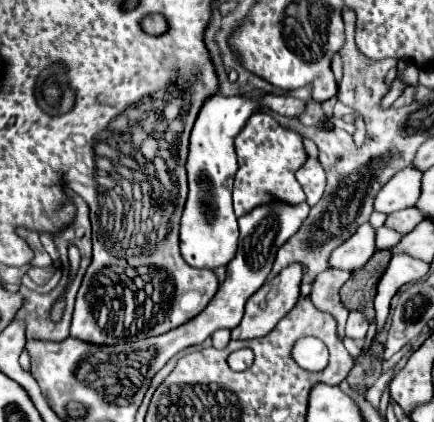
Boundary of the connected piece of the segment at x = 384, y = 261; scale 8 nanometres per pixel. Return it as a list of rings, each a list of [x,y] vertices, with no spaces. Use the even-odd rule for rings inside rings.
[[[388,249],[376,251],[374,257],[368,261],[368,265],[352,271],[350,279],[342,285],[340,297],[342,303],[352,311],[352,309],[362,309],[368,321],[374,319],[374,295],[376,295],[376,285],[380,277],[384,275],[388,263],[392,259],[392,253]]]

